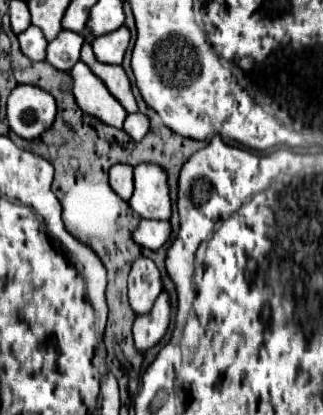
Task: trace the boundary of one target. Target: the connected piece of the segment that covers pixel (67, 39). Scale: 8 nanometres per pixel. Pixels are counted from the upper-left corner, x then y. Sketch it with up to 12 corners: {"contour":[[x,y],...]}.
{"contour":[[63,31],[47,45],[45,61],[69,71],[79,61],[83,35]]}

